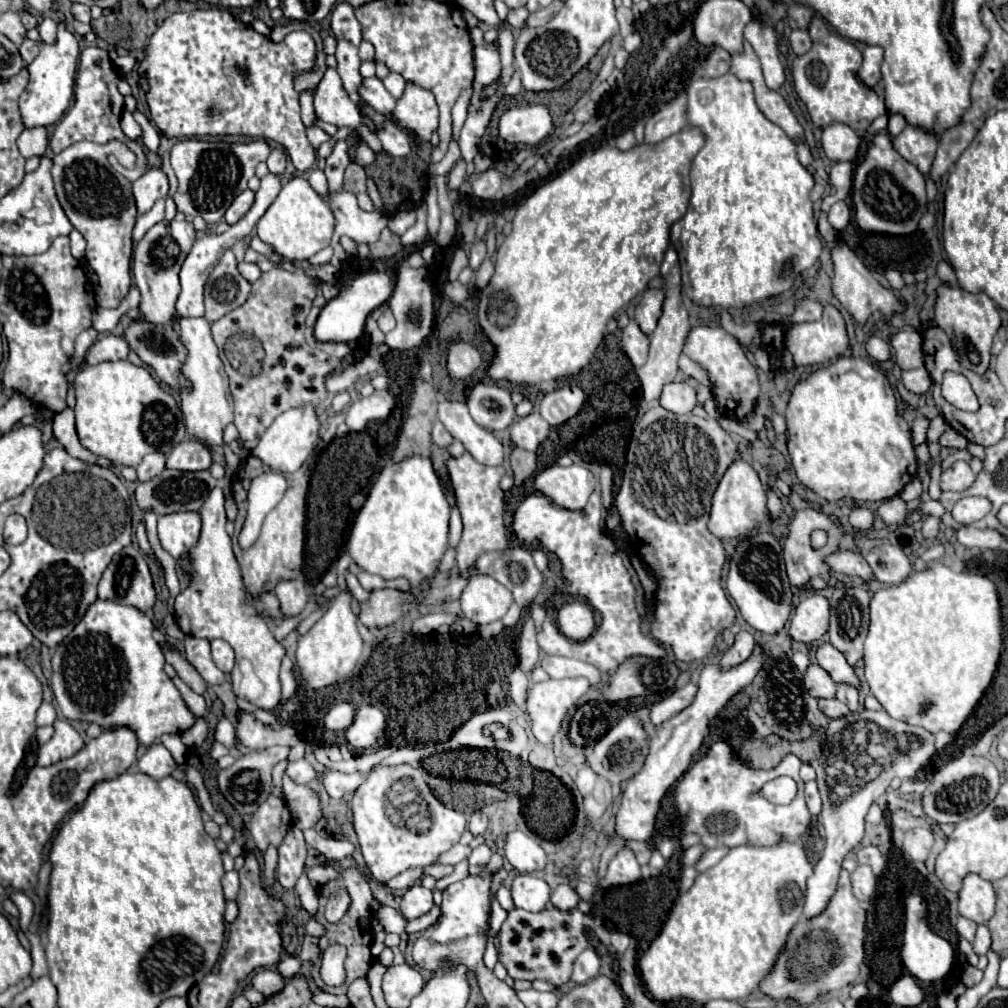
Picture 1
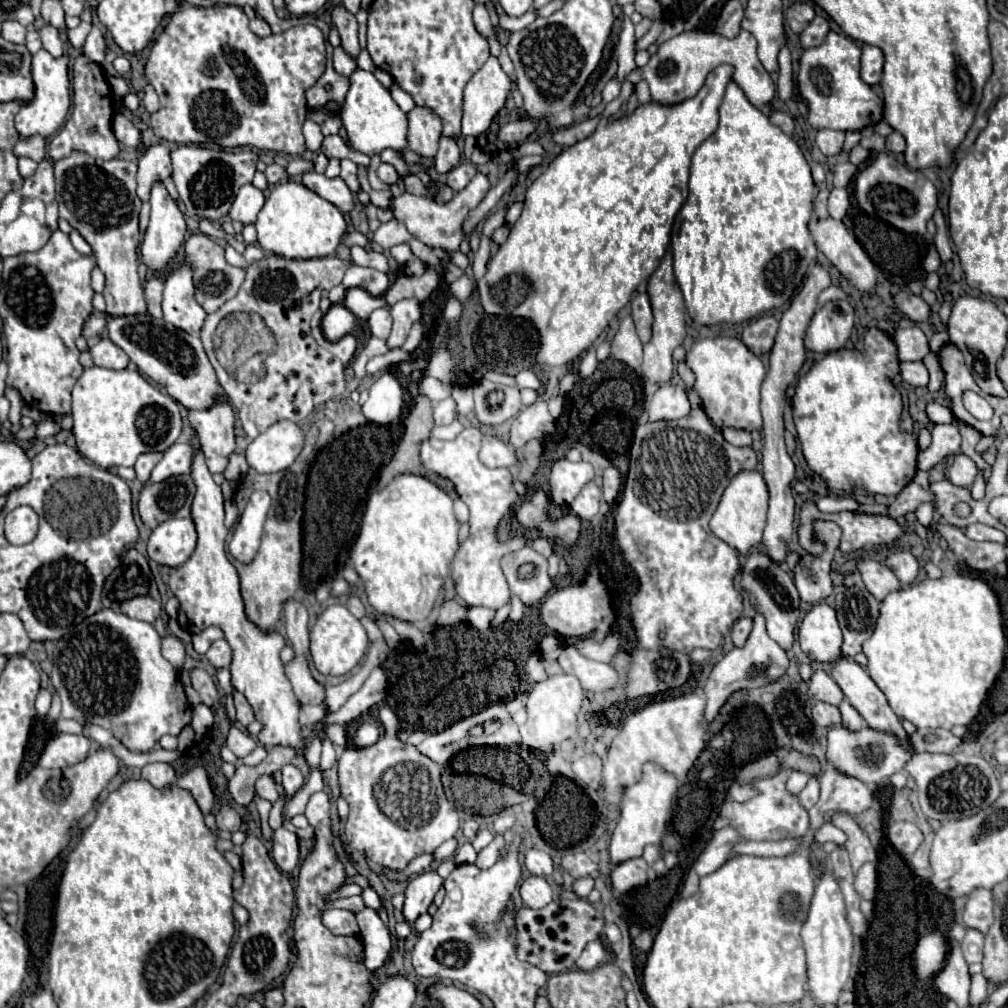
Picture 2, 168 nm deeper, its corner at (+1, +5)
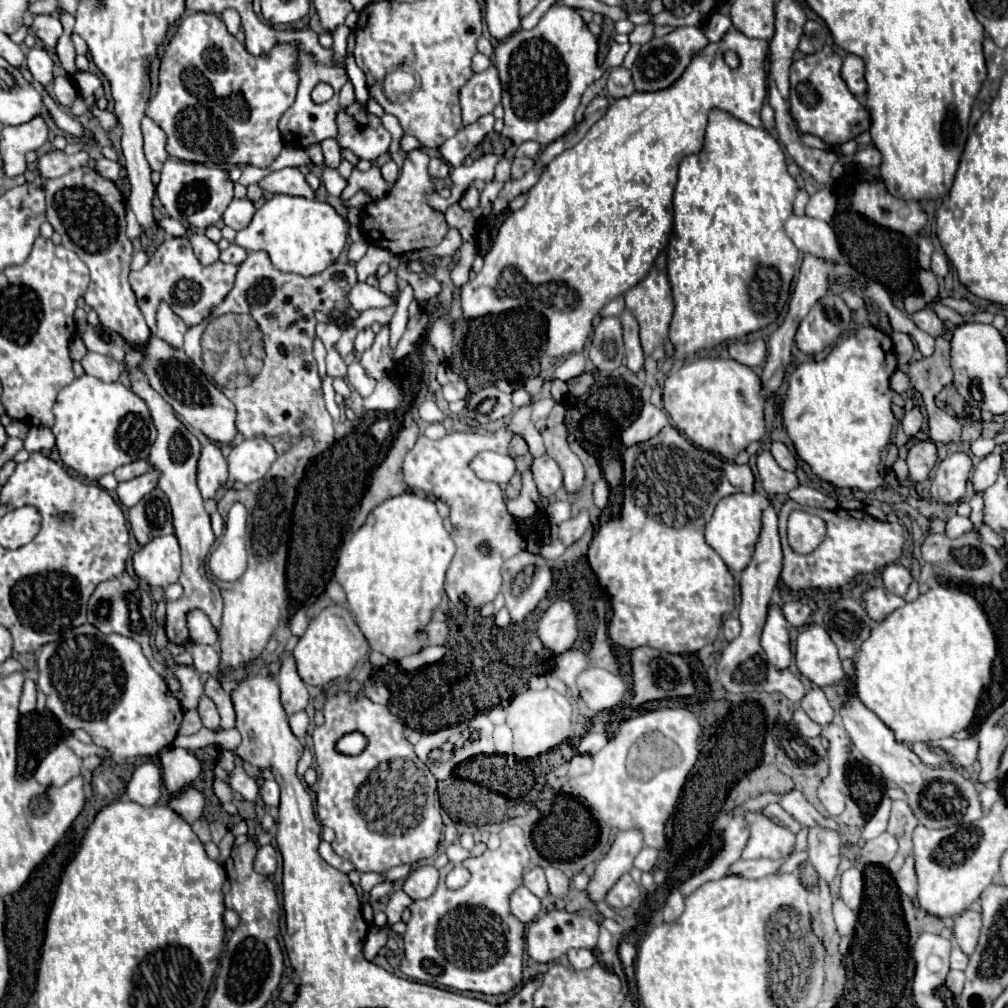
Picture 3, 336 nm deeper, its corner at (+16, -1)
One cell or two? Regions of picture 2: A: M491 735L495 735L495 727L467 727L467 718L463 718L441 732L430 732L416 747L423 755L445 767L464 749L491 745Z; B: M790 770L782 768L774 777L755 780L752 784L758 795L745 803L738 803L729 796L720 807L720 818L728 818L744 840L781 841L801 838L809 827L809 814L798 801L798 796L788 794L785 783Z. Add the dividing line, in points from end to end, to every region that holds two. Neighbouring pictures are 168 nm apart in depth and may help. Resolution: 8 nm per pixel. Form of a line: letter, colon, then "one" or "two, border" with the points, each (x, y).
A: one
B: one

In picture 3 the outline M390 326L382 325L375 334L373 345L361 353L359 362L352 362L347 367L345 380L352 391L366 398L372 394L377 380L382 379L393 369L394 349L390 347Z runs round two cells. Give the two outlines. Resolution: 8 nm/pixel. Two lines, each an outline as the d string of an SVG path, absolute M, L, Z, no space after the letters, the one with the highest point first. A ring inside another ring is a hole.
M389 324L382 325L375 334L373 345L360 355L359 363L373 380L382 379L394 367L394 349L390 347L389 342L390 326Z
M352 362L347 367L348 375L346 375L345 380L351 386L352 391L359 393L363 398L372 394L377 380L373 380L359 362Z

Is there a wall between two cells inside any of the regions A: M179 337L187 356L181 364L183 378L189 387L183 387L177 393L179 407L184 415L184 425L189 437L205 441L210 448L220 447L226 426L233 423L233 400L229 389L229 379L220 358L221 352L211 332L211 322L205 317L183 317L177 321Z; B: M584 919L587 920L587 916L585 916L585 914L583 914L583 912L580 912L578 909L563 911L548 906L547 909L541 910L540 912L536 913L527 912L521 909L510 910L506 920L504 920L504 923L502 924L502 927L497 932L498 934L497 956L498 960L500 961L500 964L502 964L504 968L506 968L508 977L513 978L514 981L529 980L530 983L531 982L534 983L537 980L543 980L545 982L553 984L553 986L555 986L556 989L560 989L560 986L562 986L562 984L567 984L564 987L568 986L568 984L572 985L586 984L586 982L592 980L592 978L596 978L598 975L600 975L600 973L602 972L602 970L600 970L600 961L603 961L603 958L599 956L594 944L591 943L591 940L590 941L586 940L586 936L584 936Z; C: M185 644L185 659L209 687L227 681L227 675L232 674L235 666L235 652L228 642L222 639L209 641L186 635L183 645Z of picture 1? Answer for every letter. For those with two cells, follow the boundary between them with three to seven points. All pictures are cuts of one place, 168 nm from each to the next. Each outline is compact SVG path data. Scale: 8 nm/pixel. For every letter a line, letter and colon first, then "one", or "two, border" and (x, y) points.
A: one
B: two, border (590, 942), (572, 961), (569, 975), (570, 983)
C: two, border (210, 641), (212, 661), (227, 674)

